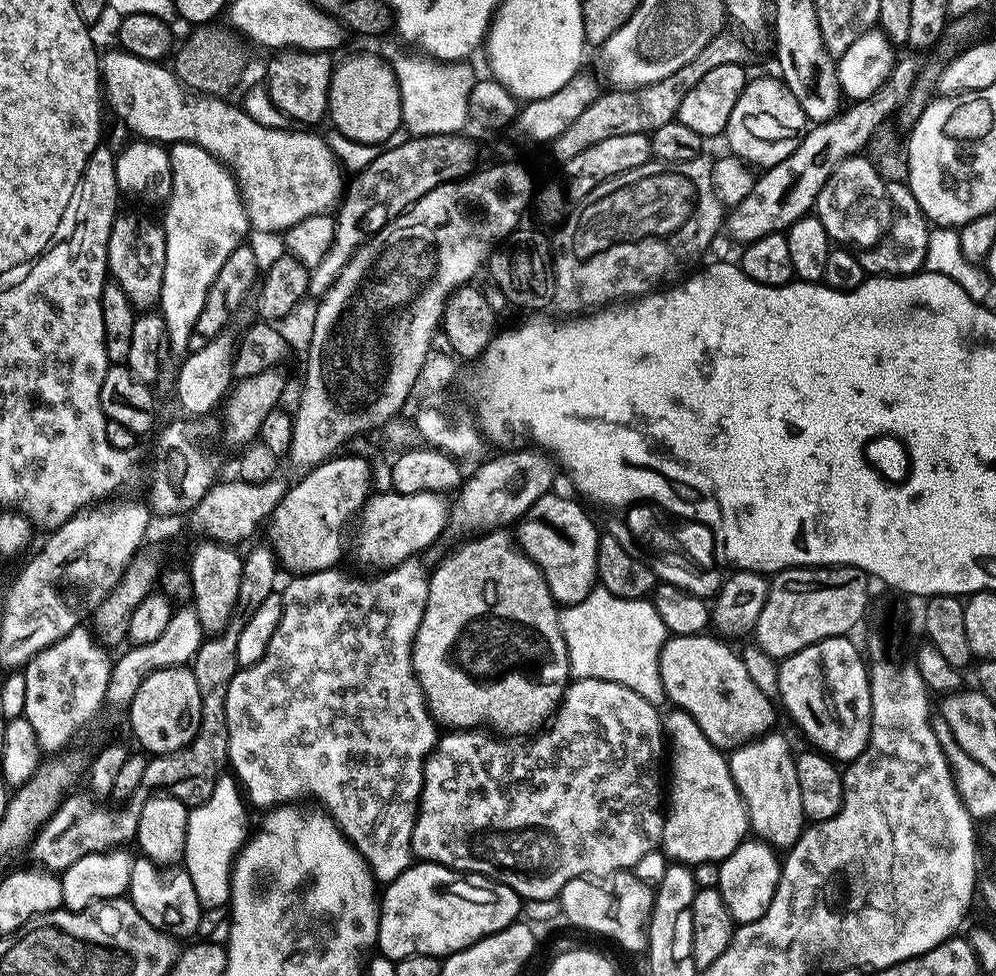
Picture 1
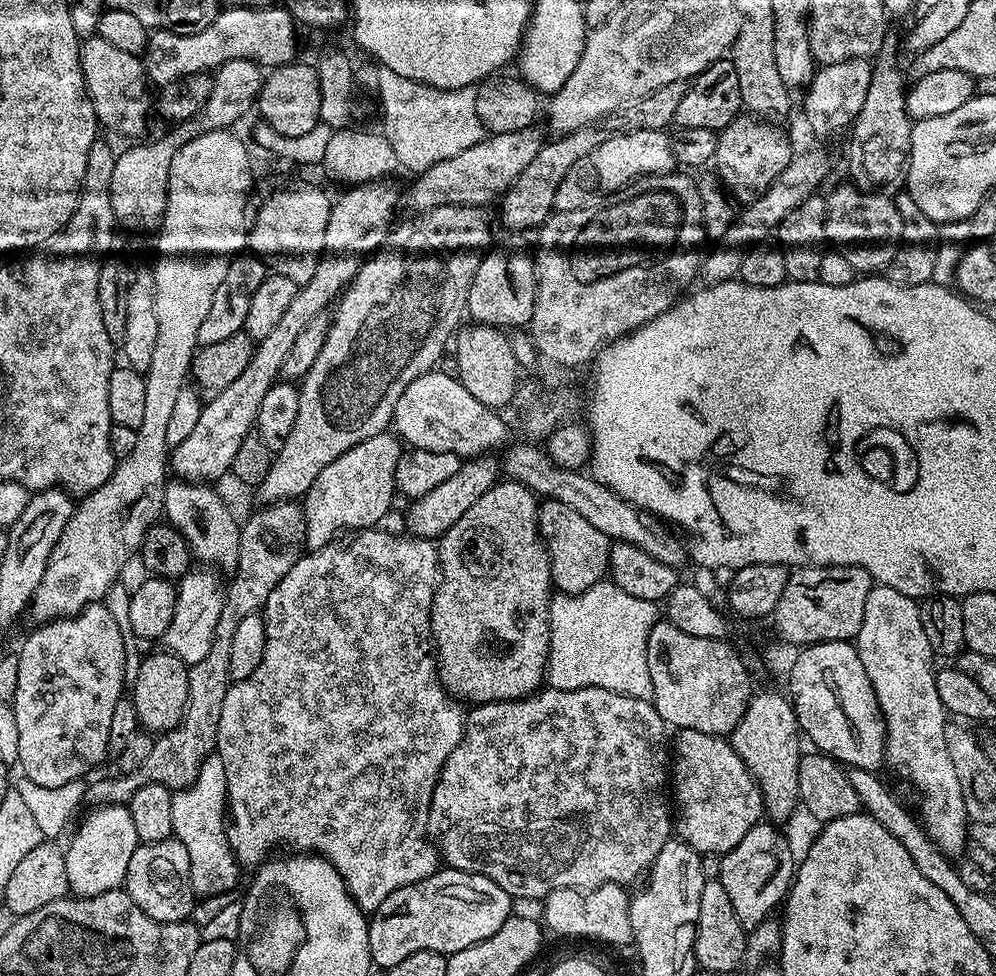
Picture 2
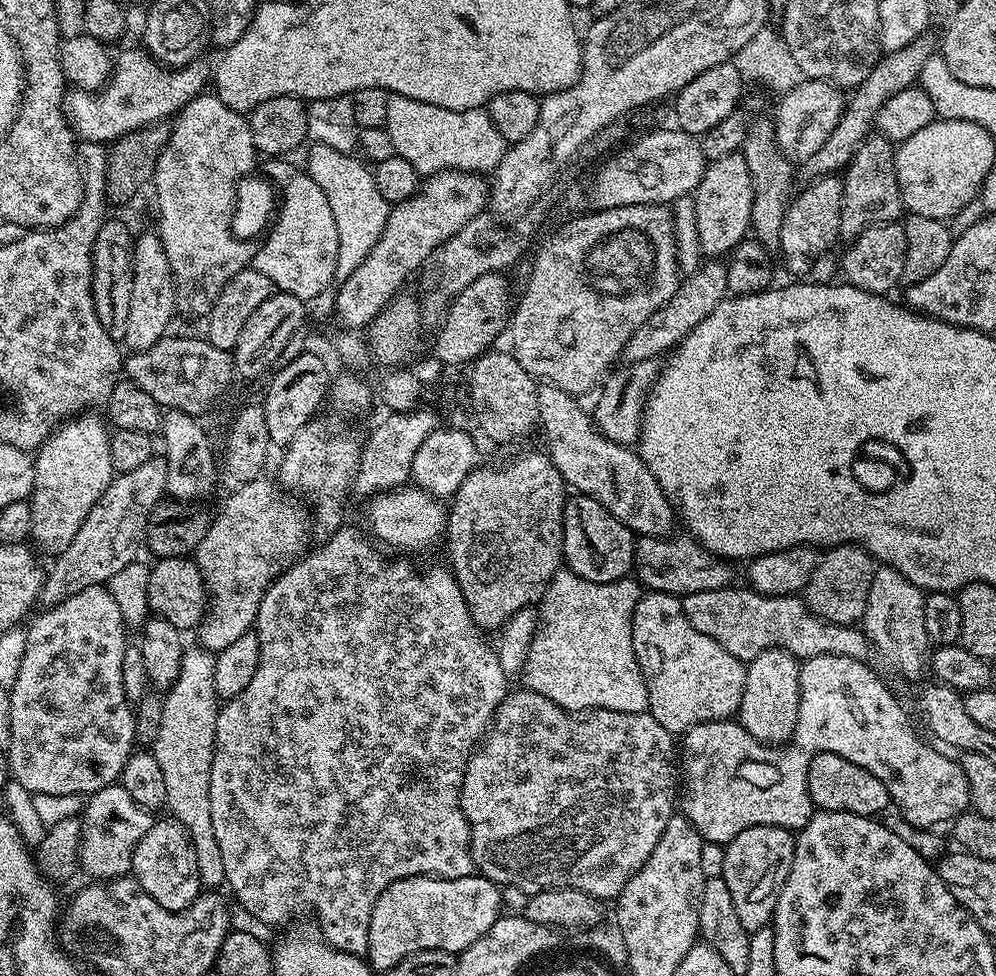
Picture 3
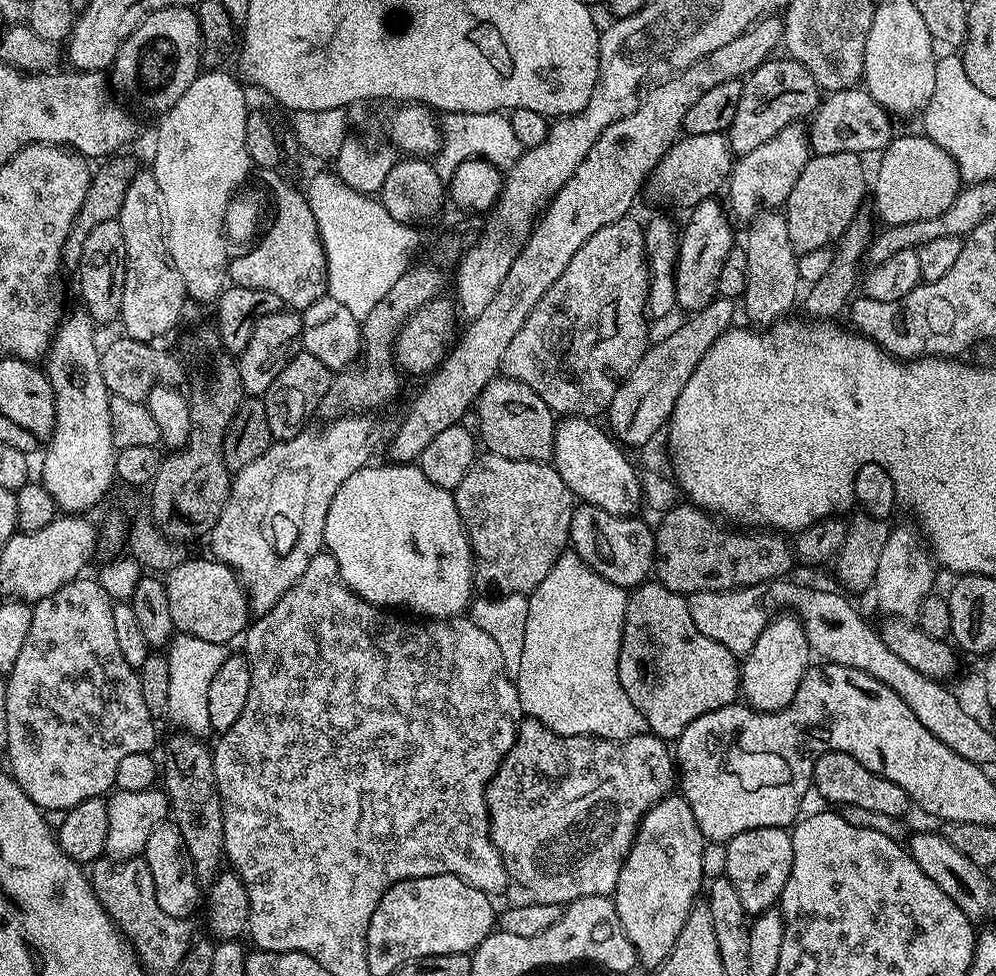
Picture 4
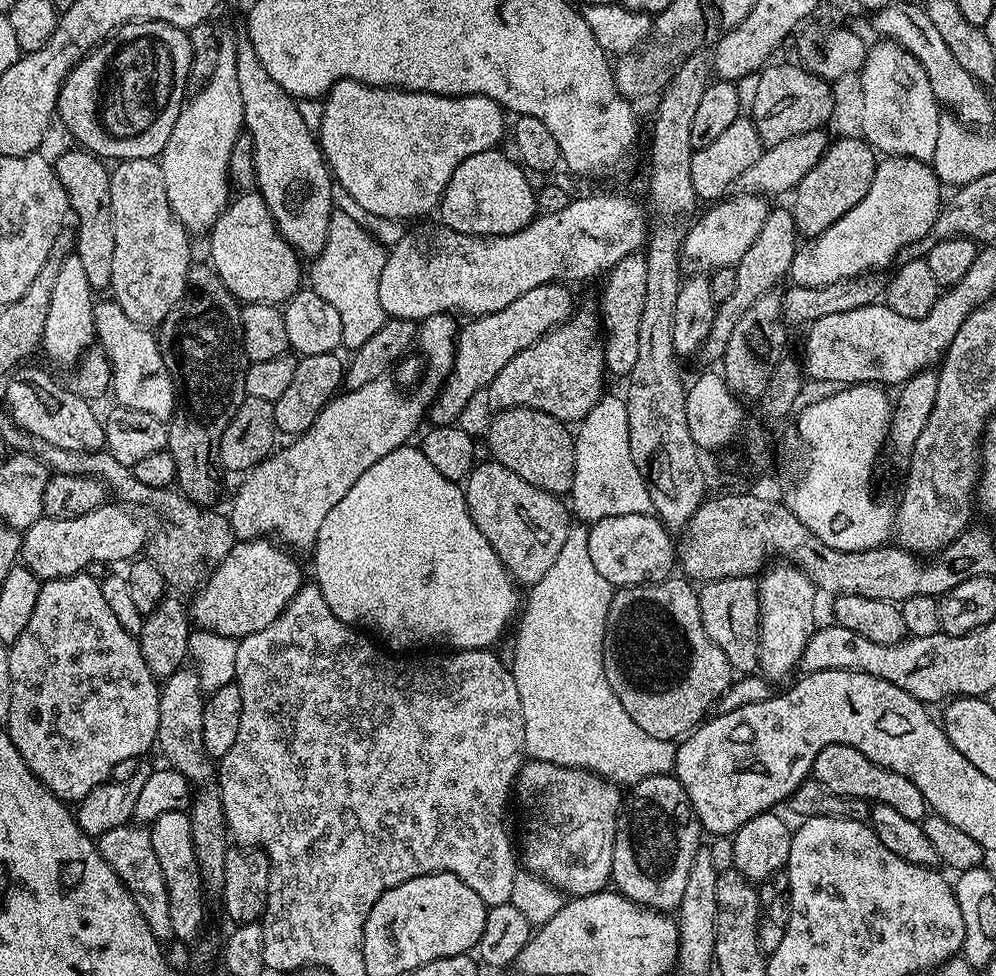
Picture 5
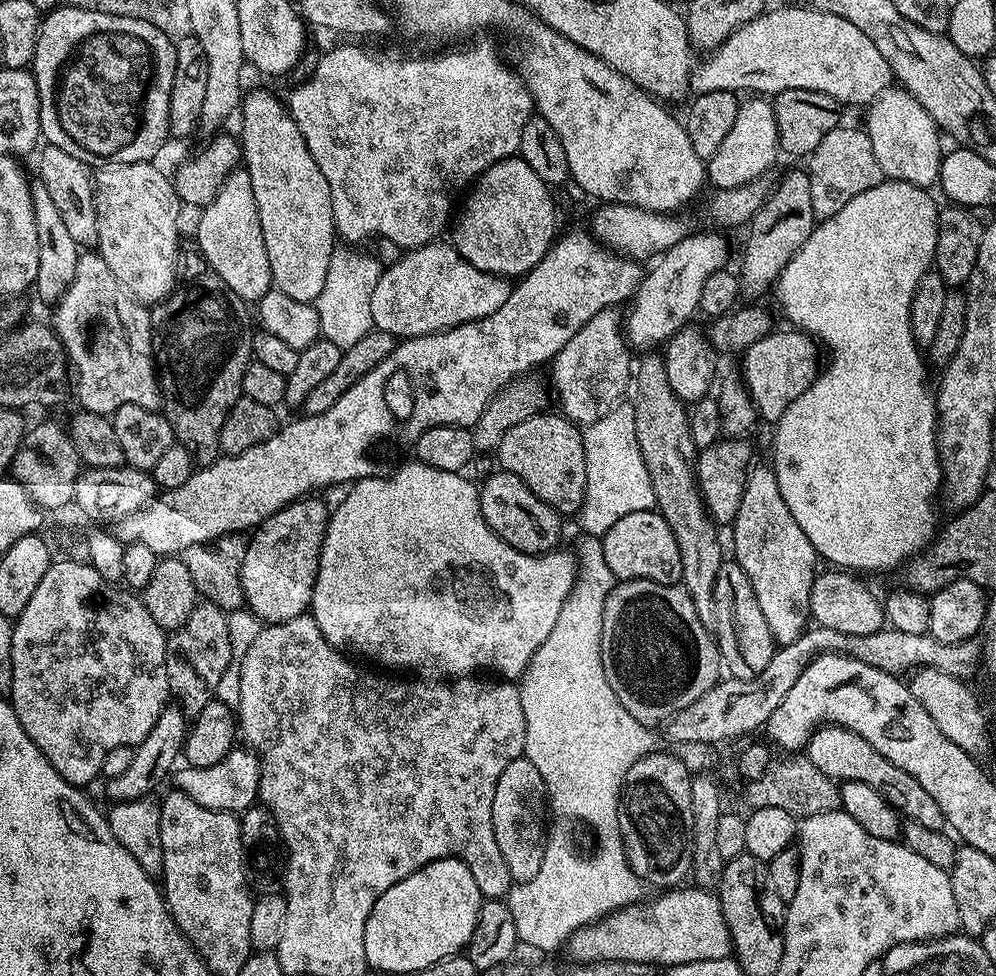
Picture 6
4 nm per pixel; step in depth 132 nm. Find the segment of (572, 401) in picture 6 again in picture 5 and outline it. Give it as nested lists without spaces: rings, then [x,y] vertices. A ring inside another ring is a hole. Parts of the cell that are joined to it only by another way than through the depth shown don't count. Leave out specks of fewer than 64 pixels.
[[[643,255],[627,256],[615,264],[604,282],[604,298],[600,302],[601,308],[598,308],[602,317],[604,367],[611,375],[613,372],[624,378],[634,370],[634,361],[638,359],[638,325],[642,319],[642,302],[646,302],[646,262]]]

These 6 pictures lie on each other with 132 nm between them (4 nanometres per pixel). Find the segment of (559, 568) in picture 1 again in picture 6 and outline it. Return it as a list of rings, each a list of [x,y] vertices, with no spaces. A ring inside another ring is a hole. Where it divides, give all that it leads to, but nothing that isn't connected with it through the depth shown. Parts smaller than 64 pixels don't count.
[[[659,511],[635,512],[618,518],[602,538],[606,566],[610,566],[617,581],[653,580],[659,584],[674,584],[680,580],[680,555],[674,530]]]

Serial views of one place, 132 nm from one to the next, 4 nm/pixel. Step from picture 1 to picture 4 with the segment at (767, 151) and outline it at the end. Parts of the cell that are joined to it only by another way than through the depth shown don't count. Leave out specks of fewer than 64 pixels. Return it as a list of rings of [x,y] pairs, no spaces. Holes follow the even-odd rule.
[[[716,198],[703,200],[691,209],[687,213],[688,221],[685,222],[684,228],[682,224],[682,231],[678,236],[678,247],[676,249],[676,308],[680,310],[685,308],[685,313],[688,314],[702,310],[712,300],[717,299],[718,274],[722,274],[722,266],[726,263],[726,254],[730,254],[730,250],[734,246],[734,240],[732,240],[733,221],[730,219],[725,205],[721,201],[719,204],[718,201],[719,199]]]

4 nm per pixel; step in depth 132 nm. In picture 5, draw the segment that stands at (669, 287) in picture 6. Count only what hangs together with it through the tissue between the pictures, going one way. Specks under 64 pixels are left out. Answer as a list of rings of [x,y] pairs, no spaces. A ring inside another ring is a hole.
[[[739,194],[733,200],[721,199],[715,203],[710,212],[701,211],[700,221],[684,233],[682,256],[692,264],[701,264],[704,270],[731,268],[740,261],[742,254],[750,250],[754,238],[758,238],[758,230],[762,230],[762,222],[766,222],[770,204],[759,194]]]

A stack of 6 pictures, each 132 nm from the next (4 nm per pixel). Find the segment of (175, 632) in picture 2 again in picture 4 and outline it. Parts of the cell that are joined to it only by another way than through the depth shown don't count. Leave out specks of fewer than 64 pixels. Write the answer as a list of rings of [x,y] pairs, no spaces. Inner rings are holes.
[[[372,414],[339,416],[337,420],[327,421],[323,425],[324,429],[312,426],[303,432],[299,432],[294,438],[275,441],[268,447],[266,454],[262,454],[262,458],[254,458],[254,462],[250,462],[250,466],[246,466],[242,471],[232,476],[232,489],[228,492],[228,501],[218,518],[218,522],[210,533],[210,541],[212,540],[211,555],[236,571],[236,575],[240,578],[240,584],[244,587],[244,592],[248,596],[248,607],[253,617],[259,618],[265,616],[276,605],[278,598],[282,598],[282,594],[286,594],[286,590],[290,590],[296,585],[298,578],[302,578],[306,566],[310,566],[312,559],[324,548],[326,510],[330,510],[330,502],[334,498],[334,494],[338,494],[338,486],[342,486],[342,482],[346,482],[346,478],[350,478],[350,474],[354,474],[360,468],[369,467],[371,460],[368,459],[379,448],[381,451],[385,447],[386,432],[384,436],[383,426],[374,417],[375,415]]]

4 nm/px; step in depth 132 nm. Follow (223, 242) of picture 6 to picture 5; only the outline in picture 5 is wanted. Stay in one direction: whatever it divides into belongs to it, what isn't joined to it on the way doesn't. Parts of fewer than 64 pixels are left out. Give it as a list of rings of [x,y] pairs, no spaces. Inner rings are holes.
[[[259,191],[239,193],[213,222],[208,238],[211,267],[237,301],[280,306],[301,291],[301,257],[282,238]]]

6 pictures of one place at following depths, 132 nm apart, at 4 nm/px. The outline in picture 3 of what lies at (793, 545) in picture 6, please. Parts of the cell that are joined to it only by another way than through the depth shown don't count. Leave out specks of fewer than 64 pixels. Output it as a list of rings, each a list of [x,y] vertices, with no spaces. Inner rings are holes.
[[[771,648],[758,658],[747,661],[746,686],[742,690],[742,702],[738,713],[738,721],[760,744],[784,744],[793,739],[798,722],[798,706],[800,705],[800,665],[801,661],[781,648]]]

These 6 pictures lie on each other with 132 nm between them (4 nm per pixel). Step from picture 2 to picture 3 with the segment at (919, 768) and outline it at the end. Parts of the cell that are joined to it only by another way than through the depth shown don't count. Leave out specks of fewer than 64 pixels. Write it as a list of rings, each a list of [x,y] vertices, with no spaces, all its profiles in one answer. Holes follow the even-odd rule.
[[[877,567],[870,582],[870,598],[866,602],[862,631],[872,645],[875,655],[881,656],[894,671],[908,680],[916,680],[930,664],[930,641],[926,634],[924,613],[925,593],[896,568]]]

